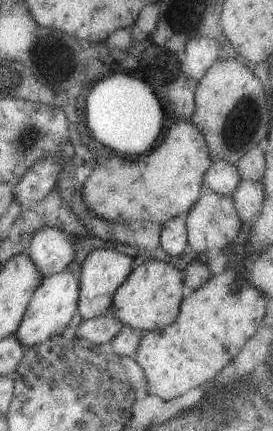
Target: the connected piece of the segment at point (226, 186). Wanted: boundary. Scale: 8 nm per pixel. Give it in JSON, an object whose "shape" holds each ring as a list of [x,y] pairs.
{"shape":[[[218,160],[213,161],[206,170],[203,187],[225,196],[231,196],[236,187],[240,185],[241,180],[235,163]]]}

